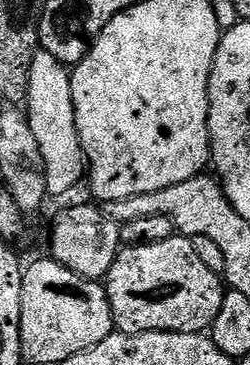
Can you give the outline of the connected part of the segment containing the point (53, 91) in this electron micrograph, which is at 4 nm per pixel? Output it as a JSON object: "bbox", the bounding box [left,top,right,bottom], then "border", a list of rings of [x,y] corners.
{"bbox":[27,49,86,195],"border":[[[43,49],[38,50],[31,61],[27,114],[31,133],[35,133],[35,141],[39,141],[39,153],[43,153],[49,195],[65,195],[80,179],[82,182],[86,178],[85,150],[77,132],[70,68]]]}

